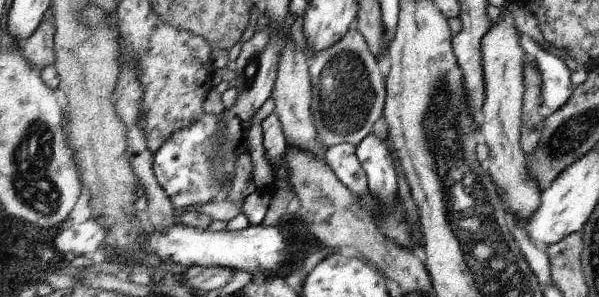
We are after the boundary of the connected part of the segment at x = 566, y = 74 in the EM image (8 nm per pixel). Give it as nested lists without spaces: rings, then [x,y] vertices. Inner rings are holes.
[[[520,36],[520,44],[528,48],[528,61],[535,61],[539,67],[542,103],[554,113],[568,102],[568,98],[575,91],[571,80],[572,72],[562,58],[546,52],[529,36]]]

